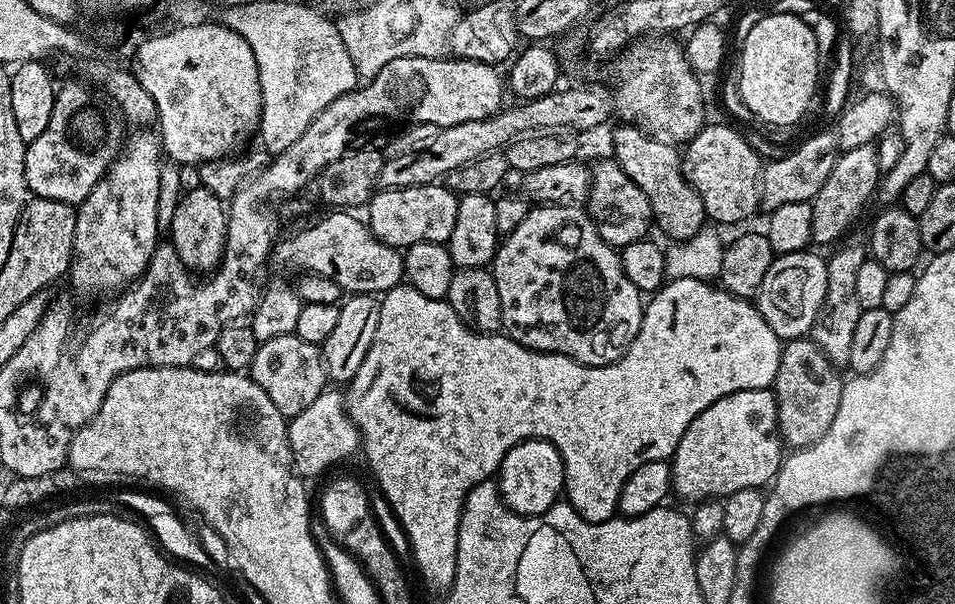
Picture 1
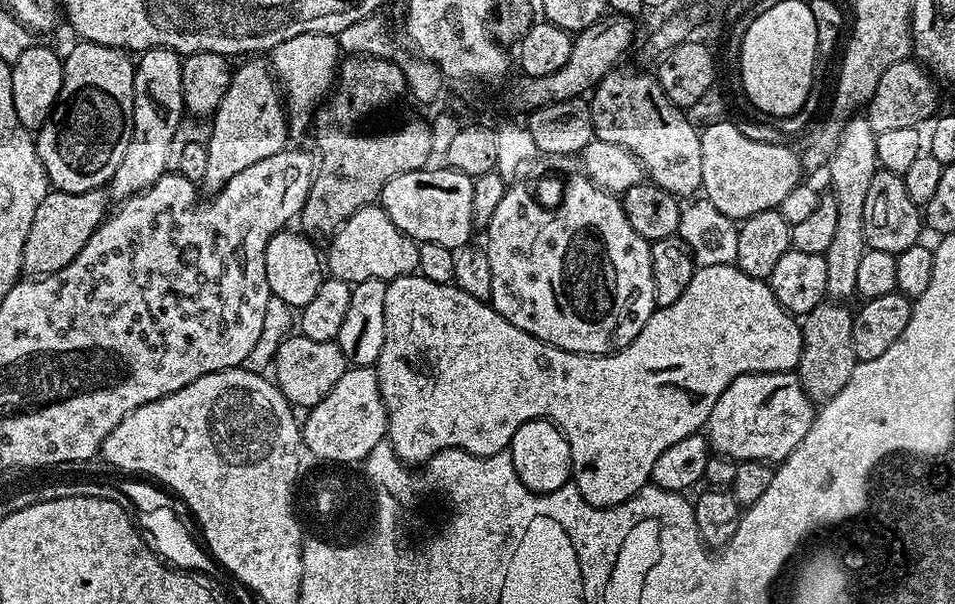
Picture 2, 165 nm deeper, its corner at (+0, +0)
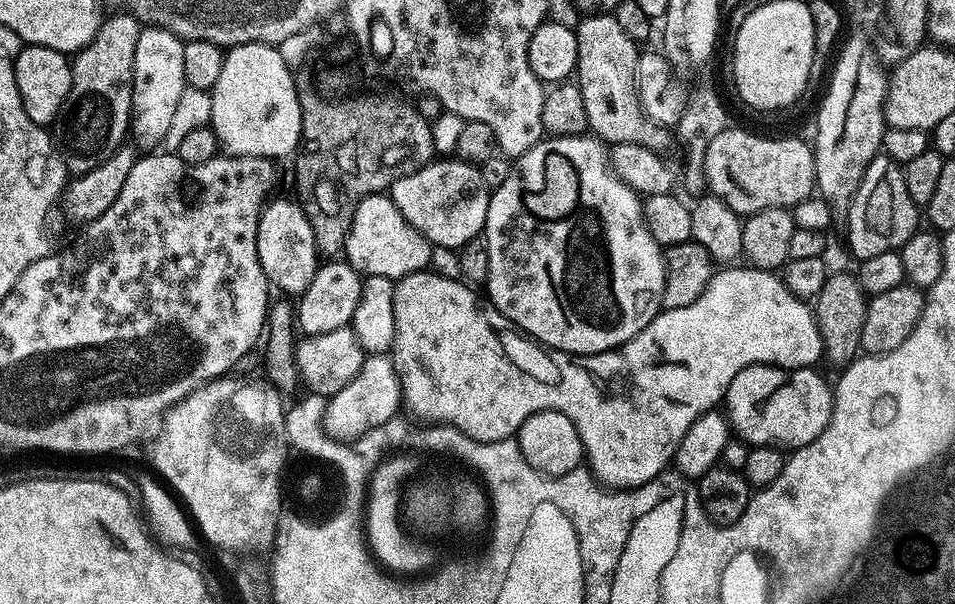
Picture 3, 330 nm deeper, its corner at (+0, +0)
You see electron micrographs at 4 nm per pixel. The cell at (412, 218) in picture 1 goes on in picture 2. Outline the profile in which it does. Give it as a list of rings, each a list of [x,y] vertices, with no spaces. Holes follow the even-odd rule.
[[[441,166],[419,168],[410,174],[398,174],[386,182],[378,201],[385,214],[398,226],[403,236],[425,244],[438,242],[438,246],[446,246],[453,250],[463,248],[473,239],[474,225],[474,186],[473,177],[462,174],[458,170]]]

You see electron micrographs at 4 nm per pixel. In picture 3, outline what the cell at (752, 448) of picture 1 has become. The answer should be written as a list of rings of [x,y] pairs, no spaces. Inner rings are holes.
[[[755,364],[739,372],[734,382],[730,382],[726,397],[726,415],[731,431],[735,435],[737,432],[744,439],[741,441],[748,446],[771,444],[783,446],[785,449],[792,448],[788,450],[799,450],[814,442],[814,438],[818,438],[818,434],[822,434],[822,430],[826,430],[826,426],[832,420],[834,399],[833,385],[827,384],[816,371],[815,367],[777,368],[774,364]]]

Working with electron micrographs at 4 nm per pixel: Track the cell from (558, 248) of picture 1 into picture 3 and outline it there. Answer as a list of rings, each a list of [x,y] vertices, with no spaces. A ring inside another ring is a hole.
[[[549,135],[526,150],[526,154],[515,157],[510,178],[506,178],[506,182],[502,182],[502,186],[491,193],[482,235],[490,254],[490,270],[486,281],[487,299],[525,336],[531,336],[536,343],[543,344],[549,350],[571,352],[573,356],[593,356],[599,352],[609,352],[637,336],[662,310],[664,254],[661,245],[657,244],[646,226],[641,197],[625,180],[616,175],[605,141],[595,135]]]

